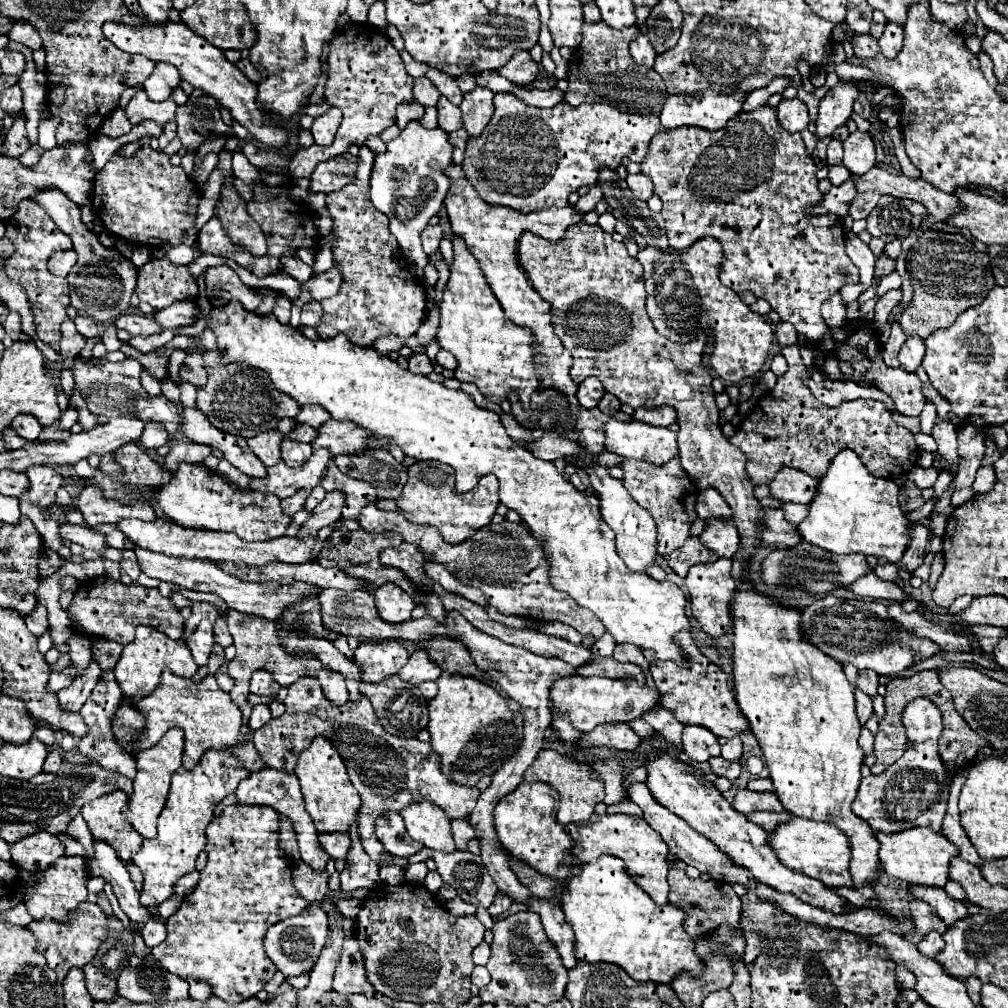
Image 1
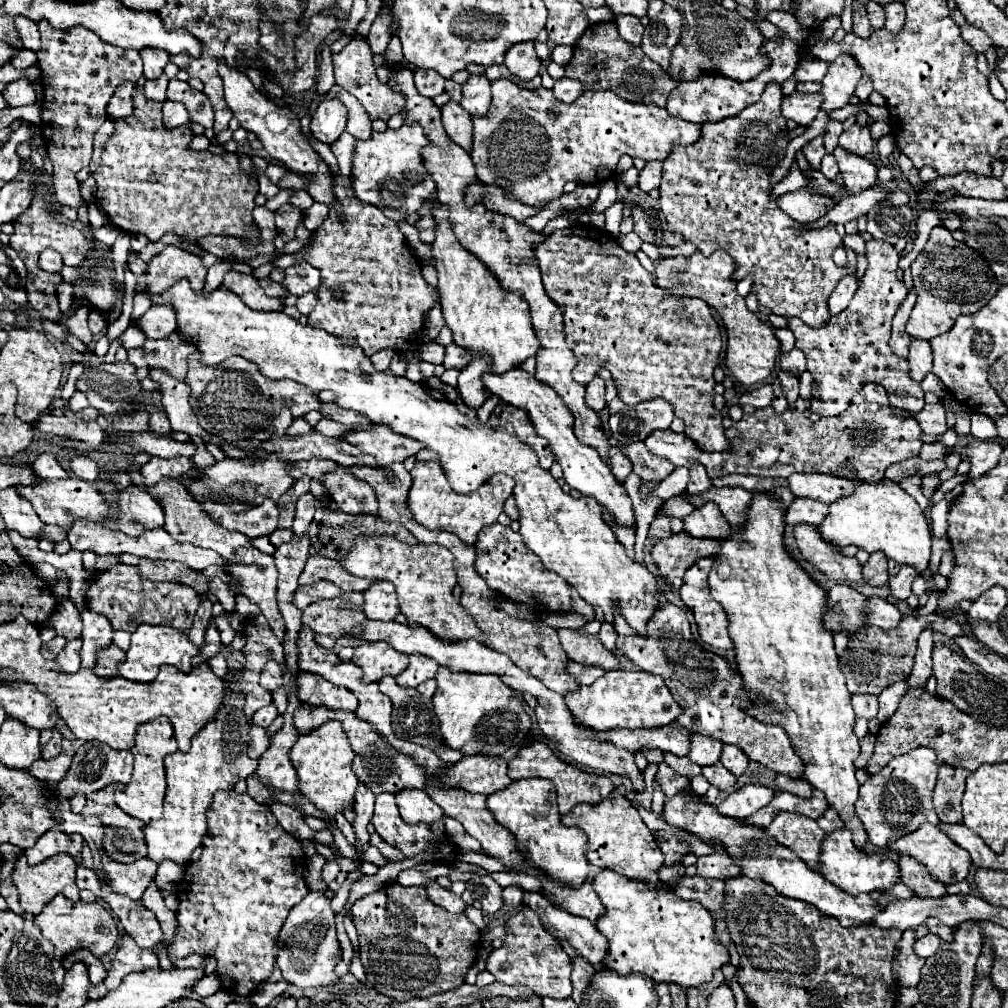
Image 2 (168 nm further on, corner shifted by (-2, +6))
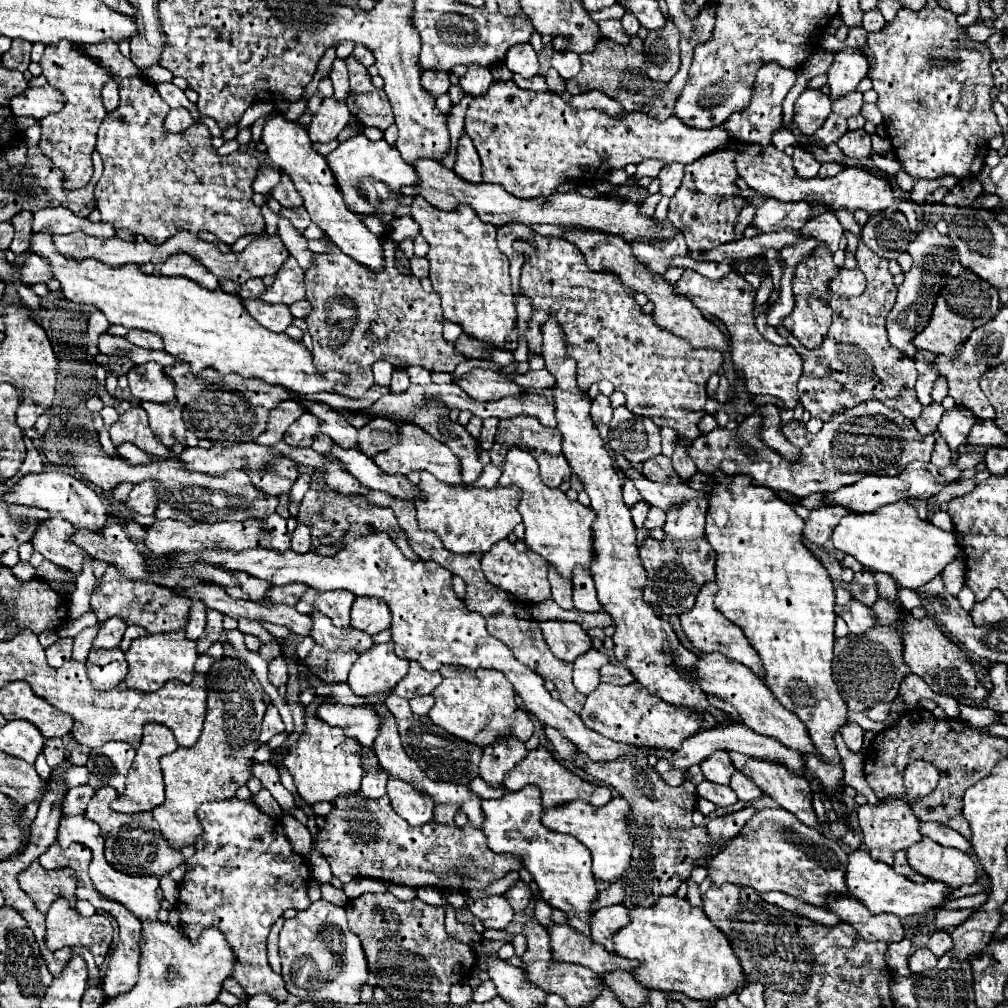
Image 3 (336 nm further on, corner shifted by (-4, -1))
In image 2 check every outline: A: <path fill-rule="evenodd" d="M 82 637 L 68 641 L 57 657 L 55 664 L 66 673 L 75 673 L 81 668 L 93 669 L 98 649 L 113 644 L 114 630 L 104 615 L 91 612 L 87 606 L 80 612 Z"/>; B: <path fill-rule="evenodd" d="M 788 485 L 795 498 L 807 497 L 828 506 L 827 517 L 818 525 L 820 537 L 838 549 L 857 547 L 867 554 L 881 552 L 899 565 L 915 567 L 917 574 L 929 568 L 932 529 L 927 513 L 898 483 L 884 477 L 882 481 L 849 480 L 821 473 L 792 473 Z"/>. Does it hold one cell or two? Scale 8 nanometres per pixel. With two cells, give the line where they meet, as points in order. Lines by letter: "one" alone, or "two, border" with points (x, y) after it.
A: two, border (82, 637), (79, 651), (81, 666)
B: two, border (854, 480), (855, 489), (850, 495), (840, 496), (827, 505)

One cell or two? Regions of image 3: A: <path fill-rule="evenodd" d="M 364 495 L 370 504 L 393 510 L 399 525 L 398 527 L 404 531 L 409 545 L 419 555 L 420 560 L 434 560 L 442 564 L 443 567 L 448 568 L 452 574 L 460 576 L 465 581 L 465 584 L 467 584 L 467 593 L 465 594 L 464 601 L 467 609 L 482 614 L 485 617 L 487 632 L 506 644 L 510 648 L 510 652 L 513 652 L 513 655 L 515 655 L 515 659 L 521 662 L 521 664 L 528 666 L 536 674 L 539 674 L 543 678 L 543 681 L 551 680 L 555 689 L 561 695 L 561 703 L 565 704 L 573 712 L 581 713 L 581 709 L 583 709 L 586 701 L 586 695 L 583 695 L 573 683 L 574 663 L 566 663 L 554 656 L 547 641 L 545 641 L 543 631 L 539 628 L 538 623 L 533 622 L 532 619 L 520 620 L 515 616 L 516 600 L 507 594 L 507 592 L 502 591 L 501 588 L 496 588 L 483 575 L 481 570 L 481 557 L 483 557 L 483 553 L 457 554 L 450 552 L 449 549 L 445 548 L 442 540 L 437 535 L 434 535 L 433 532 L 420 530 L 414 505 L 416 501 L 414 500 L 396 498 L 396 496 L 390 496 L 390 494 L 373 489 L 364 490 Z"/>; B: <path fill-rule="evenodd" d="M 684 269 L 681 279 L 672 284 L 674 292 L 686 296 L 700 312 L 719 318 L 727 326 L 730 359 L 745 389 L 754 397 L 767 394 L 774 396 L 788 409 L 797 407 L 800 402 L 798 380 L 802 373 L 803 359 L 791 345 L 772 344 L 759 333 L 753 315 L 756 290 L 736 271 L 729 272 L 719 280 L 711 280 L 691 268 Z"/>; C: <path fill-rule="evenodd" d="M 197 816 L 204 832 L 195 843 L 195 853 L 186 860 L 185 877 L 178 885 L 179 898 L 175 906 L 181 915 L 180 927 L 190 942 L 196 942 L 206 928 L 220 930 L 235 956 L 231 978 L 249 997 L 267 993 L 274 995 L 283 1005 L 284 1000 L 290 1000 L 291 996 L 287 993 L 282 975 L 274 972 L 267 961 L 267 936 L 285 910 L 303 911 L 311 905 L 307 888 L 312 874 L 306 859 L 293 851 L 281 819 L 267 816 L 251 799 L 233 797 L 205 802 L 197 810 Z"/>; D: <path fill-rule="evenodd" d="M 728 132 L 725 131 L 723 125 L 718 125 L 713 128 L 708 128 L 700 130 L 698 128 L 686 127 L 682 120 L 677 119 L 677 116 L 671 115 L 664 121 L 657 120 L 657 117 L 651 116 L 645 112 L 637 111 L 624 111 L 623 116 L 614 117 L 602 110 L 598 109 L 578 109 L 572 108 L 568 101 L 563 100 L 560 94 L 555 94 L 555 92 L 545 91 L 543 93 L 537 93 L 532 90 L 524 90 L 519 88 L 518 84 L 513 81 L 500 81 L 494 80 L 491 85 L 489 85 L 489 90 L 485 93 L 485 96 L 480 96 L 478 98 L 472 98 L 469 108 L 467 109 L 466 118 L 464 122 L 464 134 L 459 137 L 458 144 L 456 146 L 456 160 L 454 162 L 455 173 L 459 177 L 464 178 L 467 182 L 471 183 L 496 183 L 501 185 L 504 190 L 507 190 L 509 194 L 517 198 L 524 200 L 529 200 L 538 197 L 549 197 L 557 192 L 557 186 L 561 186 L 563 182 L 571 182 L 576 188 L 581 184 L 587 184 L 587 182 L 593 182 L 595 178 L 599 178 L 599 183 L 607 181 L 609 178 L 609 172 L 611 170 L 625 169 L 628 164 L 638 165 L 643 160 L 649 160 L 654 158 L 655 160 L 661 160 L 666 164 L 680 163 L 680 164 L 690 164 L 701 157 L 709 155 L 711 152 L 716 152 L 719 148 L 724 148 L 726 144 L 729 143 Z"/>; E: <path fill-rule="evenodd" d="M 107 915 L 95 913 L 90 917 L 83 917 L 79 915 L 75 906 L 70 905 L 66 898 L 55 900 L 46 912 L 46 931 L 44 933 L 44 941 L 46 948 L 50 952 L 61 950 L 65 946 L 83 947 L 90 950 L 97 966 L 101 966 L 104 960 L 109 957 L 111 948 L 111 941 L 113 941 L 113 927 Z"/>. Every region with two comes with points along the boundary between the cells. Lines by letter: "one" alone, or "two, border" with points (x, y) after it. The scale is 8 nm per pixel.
A: one
B: one
C: one
D: two, border (464, 133), (472, 141), (476, 150), (481, 165), (482, 182)
E: one

